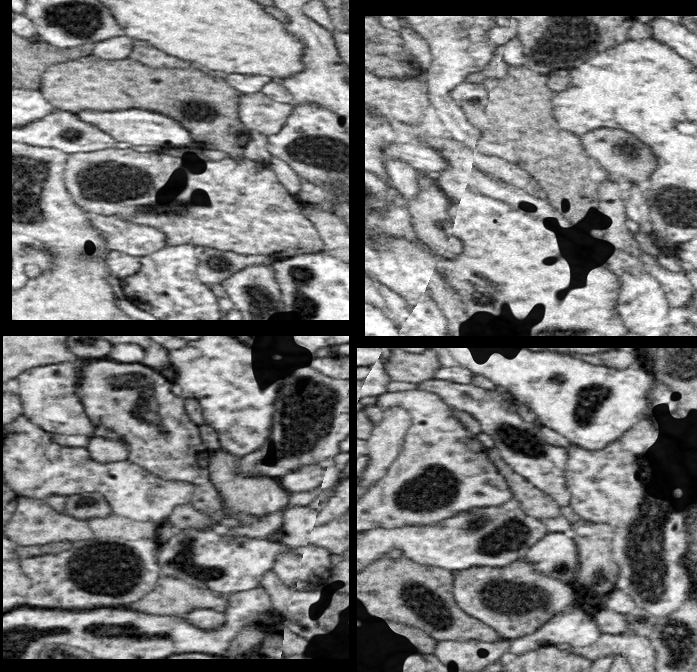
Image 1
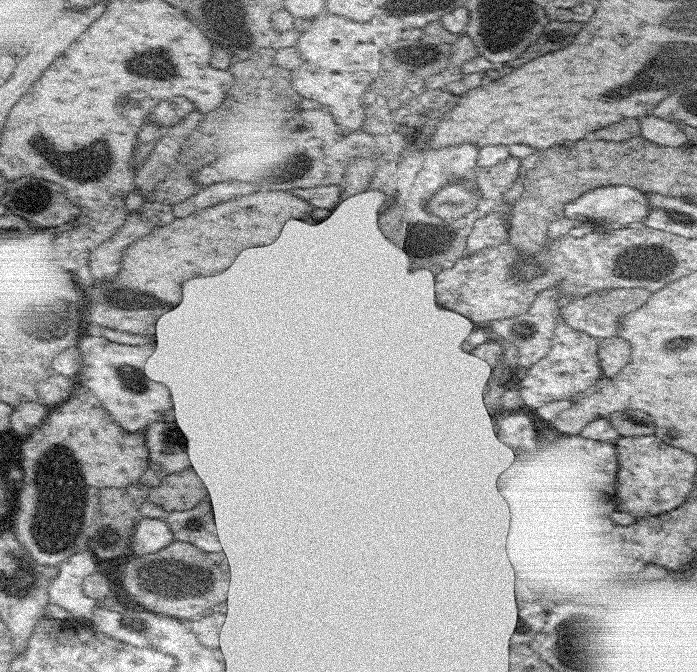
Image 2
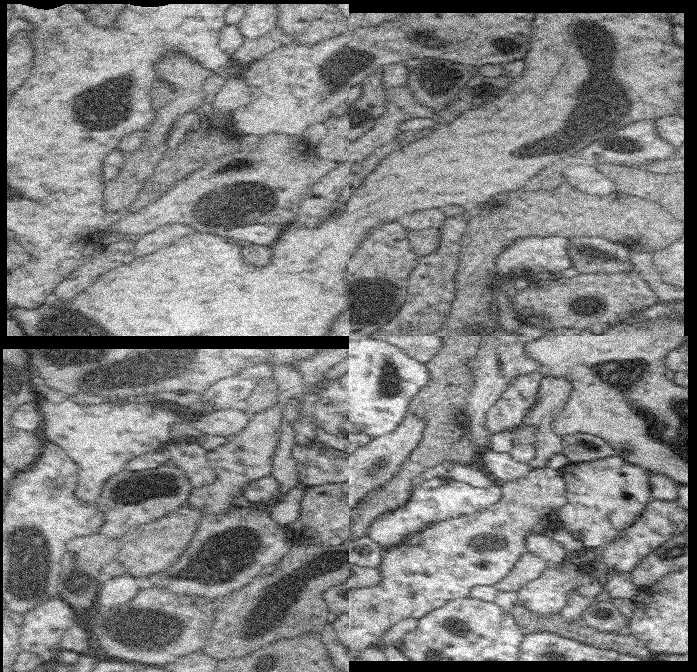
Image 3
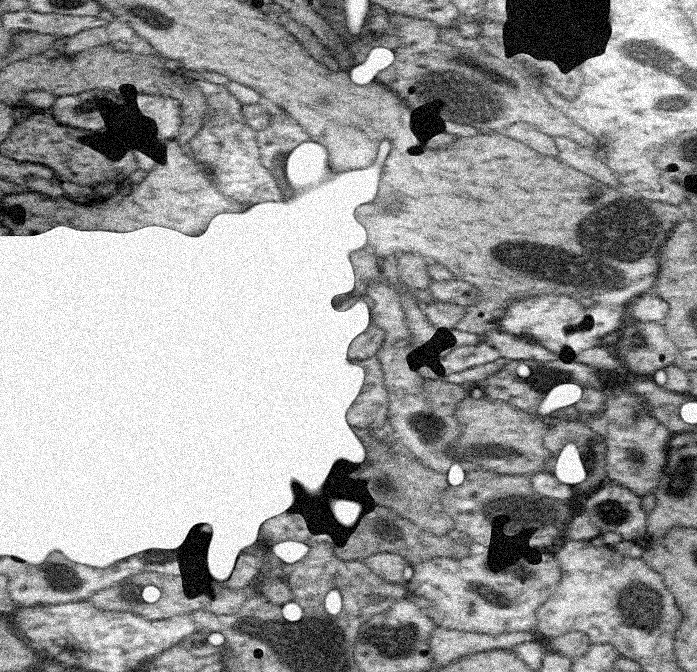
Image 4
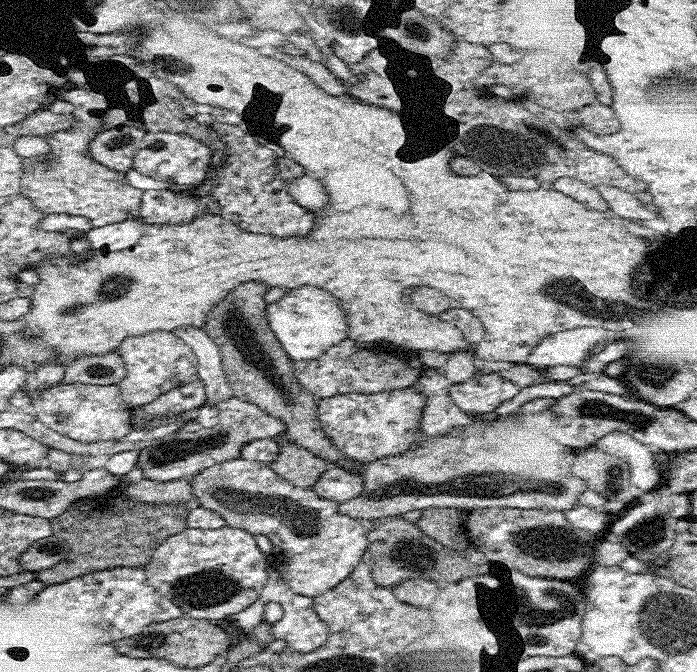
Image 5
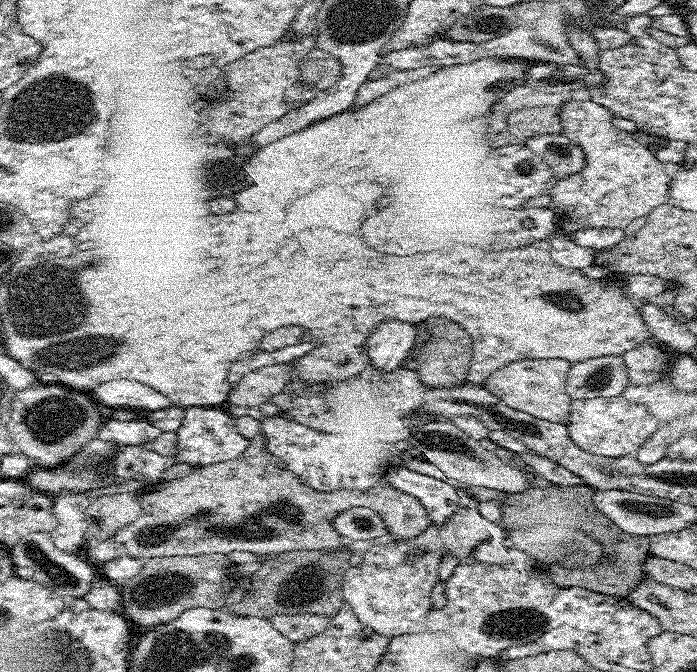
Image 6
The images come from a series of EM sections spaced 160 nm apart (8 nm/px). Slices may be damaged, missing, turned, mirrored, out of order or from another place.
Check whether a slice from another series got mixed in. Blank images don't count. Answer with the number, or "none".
none

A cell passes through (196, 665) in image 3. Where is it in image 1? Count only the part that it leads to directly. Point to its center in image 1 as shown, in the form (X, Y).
(471, 656)

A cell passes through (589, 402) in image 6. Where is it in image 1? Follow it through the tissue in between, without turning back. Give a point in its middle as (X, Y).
(48, 398)

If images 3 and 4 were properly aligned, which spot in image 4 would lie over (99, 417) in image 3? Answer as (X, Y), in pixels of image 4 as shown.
(573, 307)

